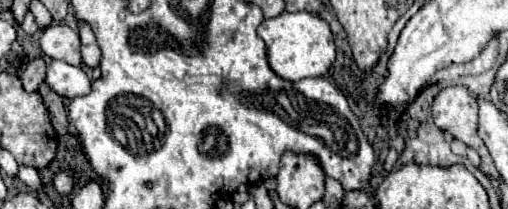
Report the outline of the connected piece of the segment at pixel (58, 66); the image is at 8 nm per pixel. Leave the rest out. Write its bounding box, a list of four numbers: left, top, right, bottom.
[46,61,90,97]

